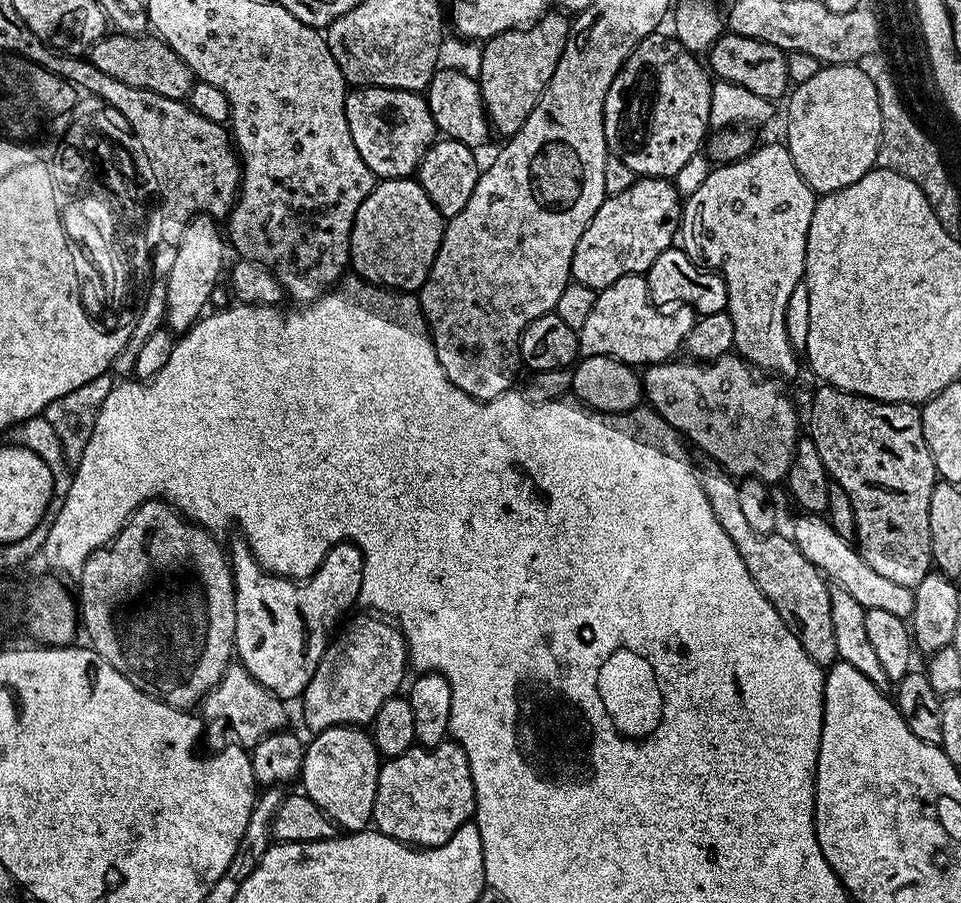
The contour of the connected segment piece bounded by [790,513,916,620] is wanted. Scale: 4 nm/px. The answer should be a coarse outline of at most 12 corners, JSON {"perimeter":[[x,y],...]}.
{"perimeter":[[819,513],[791,539],[865,611],[911,619],[915,591],[877,574]]}

